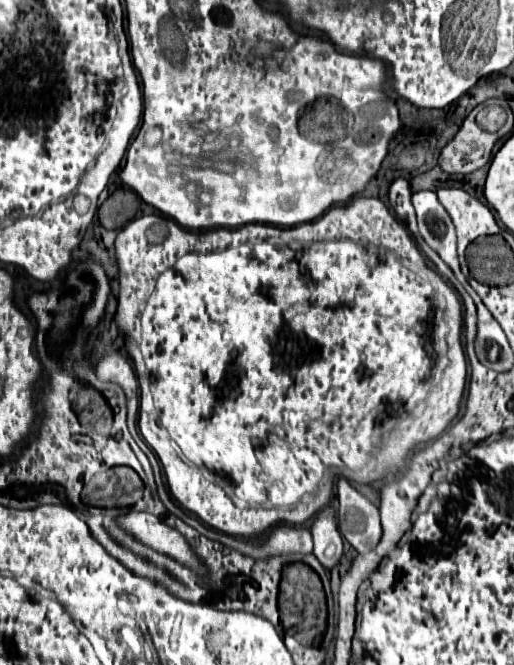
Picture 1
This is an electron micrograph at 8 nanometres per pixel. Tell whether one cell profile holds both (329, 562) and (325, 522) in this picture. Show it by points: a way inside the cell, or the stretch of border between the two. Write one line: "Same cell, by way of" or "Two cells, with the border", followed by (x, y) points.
Same cell, by way of (320, 556)

